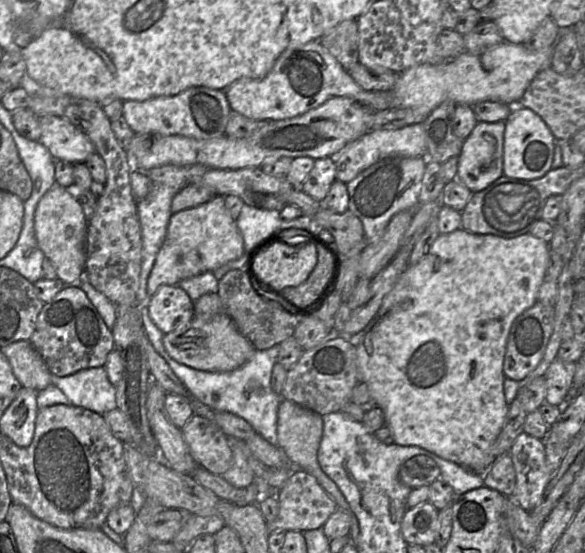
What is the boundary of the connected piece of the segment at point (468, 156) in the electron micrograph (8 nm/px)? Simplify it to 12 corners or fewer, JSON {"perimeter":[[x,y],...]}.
{"perimeter":[[505,121],[477,122],[456,179],[472,193],[503,176]]}

